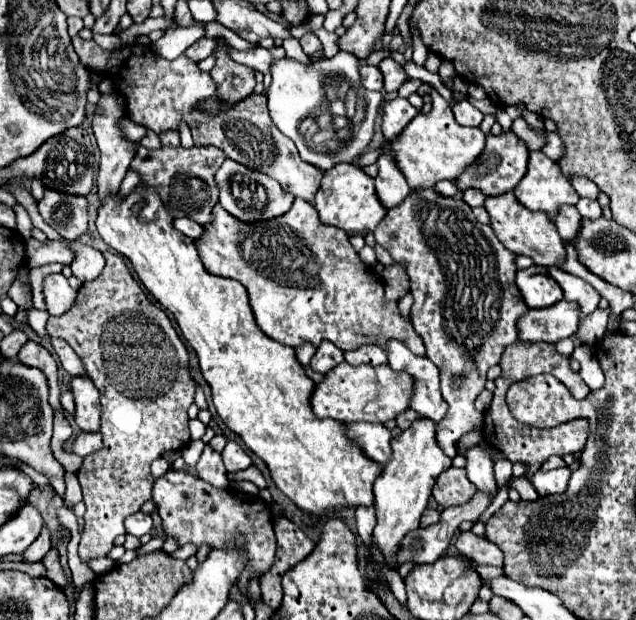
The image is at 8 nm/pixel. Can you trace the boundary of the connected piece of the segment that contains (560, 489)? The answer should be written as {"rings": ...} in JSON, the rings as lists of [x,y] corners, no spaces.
{"rings":[[[568,467],[554,469],[554,471],[548,471],[548,473],[538,471],[536,475],[530,477],[532,485],[536,487],[536,491],[538,491],[542,497],[564,493],[564,491],[566,491],[566,485],[568,485],[568,479],[570,479],[570,469],[568,469]]]}

